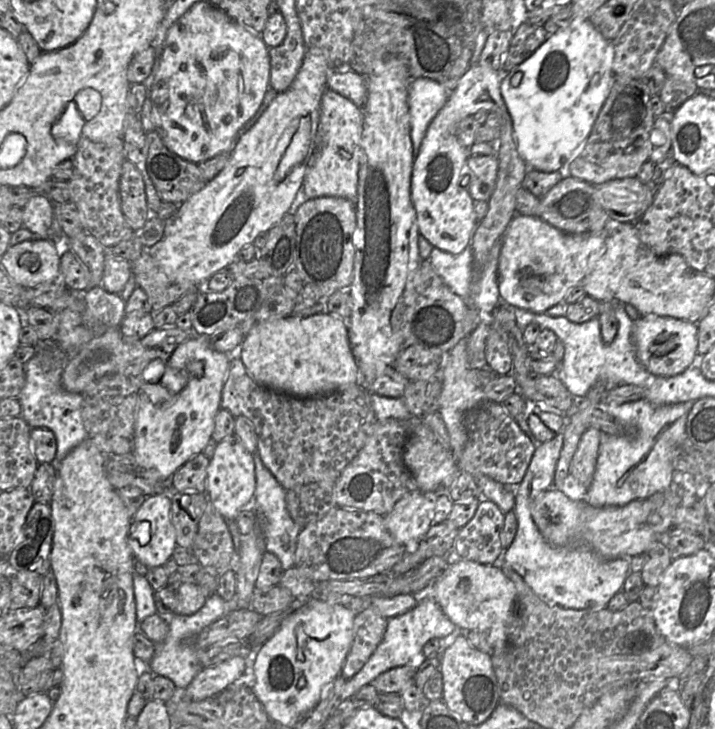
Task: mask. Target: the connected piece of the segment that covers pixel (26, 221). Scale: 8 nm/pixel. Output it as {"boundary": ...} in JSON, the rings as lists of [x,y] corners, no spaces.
{"boundary":[[[33,194],[23,207],[23,227],[35,234],[51,231],[54,217],[53,203],[42,194]]]}

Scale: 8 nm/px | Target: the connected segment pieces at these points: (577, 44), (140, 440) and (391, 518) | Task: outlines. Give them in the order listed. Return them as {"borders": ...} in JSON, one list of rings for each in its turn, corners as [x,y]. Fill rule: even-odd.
{"borders":[[[[572,19],[548,36],[524,62],[504,72],[501,95],[513,123],[517,150],[530,169],[540,172],[565,172],[579,154],[613,85],[612,42],[588,19]]],[[[193,336],[189,340],[180,344],[172,353],[166,363],[166,373],[162,377],[161,383],[144,383],[140,388],[138,395],[138,402],[136,404],[136,415],[135,415],[135,427],[134,427],[134,447],[132,455],[135,458],[137,464],[141,467],[141,477],[148,480],[160,480],[165,481],[172,477],[172,475],[189,459],[193,456],[203,452],[204,448],[211,439],[212,432],[215,425],[215,417],[217,412],[221,409],[221,396],[224,384],[226,382],[226,376],[228,374],[230,357],[233,355],[217,352],[209,344],[209,337],[198,337]],[[183,377],[185,379],[184,386],[179,392],[173,392],[169,390],[165,385],[179,385],[179,381]]],[[[416,490],[398,500],[391,512],[384,516],[393,538],[405,547],[413,547],[429,531],[433,523],[434,497],[432,493]]]]}

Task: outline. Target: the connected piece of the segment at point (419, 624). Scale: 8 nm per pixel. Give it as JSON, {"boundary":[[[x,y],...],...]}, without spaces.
{"boundary":[[[432,596],[418,601],[417,605],[411,610],[388,619],[387,629],[382,641],[362,669],[347,680],[341,699],[346,700],[353,697],[363,686],[372,683],[377,676],[391,668],[414,664],[416,659],[421,656],[424,645],[430,639],[439,638],[444,641],[445,645],[451,637],[455,637],[461,632],[444,614]]]}

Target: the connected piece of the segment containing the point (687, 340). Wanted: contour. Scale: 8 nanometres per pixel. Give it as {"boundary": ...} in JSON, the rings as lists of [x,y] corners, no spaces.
{"boundary":[[[655,314],[641,315],[634,323],[633,341],[636,356],[642,366],[657,376],[670,377],[690,367],[697,354],[697,323],[663,317]]]}

